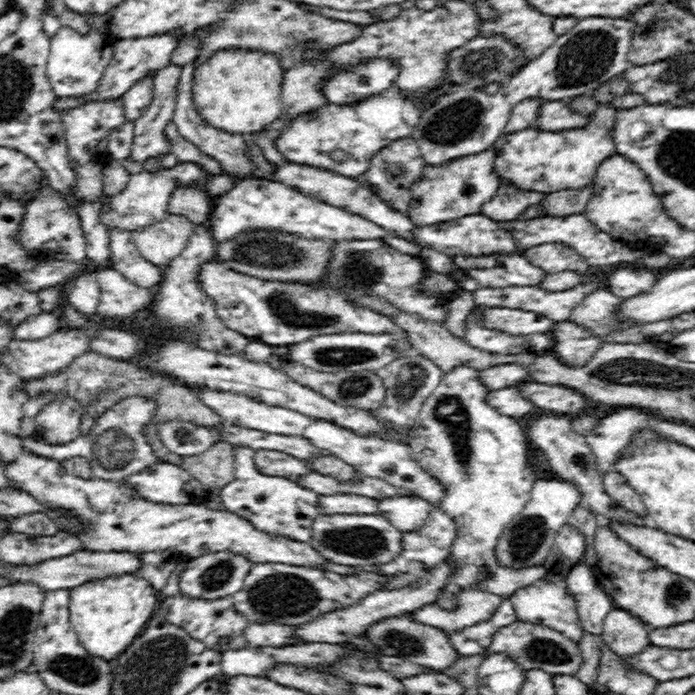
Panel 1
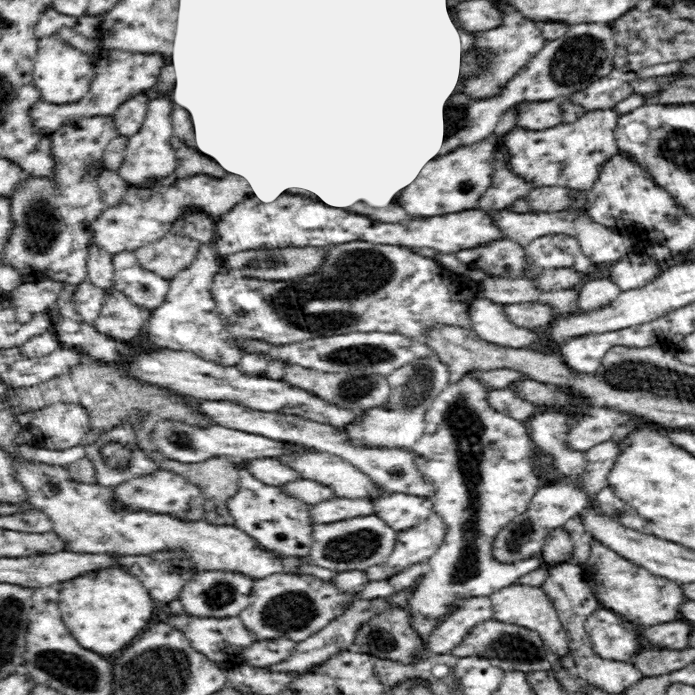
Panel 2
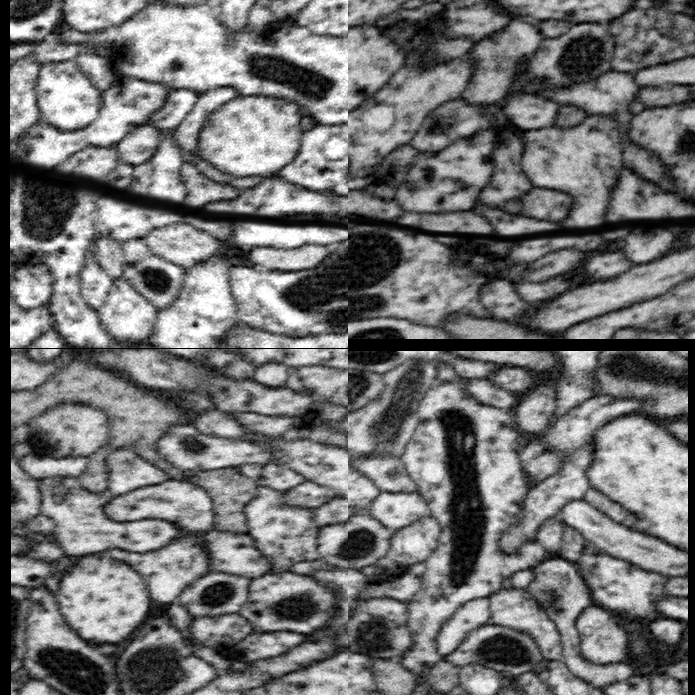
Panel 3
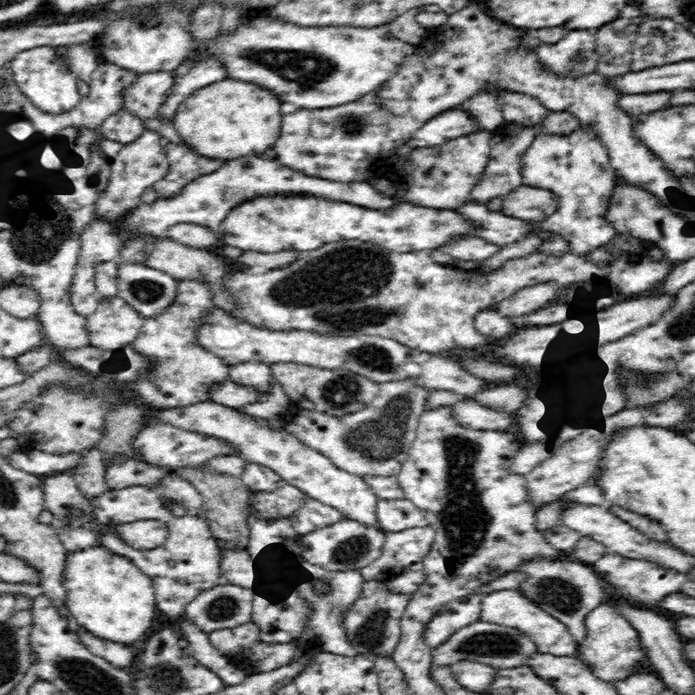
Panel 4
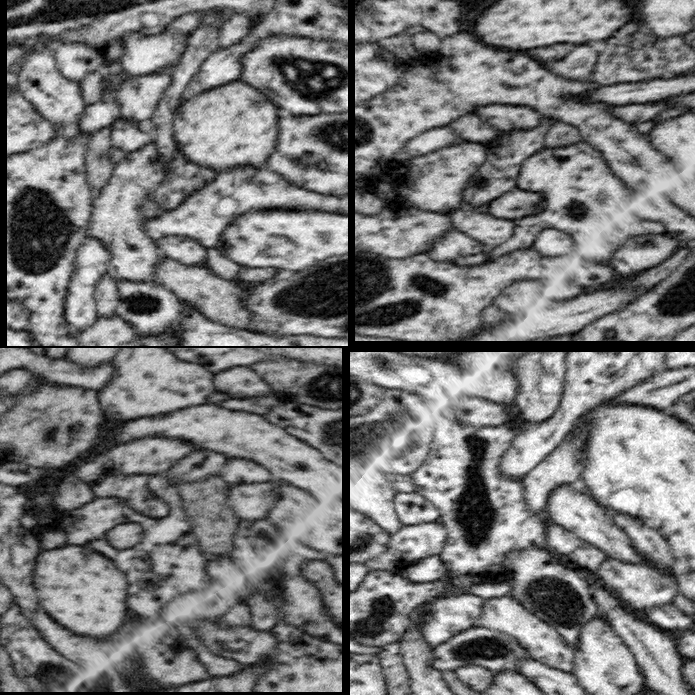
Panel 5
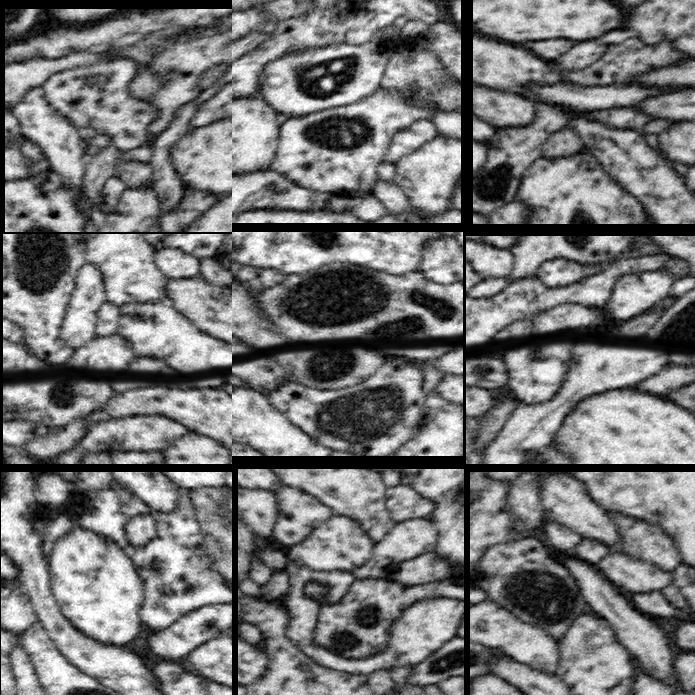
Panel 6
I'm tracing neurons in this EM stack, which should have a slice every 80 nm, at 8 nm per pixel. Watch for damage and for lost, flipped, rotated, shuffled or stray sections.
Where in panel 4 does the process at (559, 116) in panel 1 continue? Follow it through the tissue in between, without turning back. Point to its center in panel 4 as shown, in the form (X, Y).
(520, 109)

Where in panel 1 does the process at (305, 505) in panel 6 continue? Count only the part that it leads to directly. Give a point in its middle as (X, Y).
(353, 504)

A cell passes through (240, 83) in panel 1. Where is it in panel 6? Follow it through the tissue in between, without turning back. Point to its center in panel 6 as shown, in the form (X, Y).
(232, 136)

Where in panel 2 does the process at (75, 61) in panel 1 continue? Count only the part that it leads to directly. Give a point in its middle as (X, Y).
(63, 76)

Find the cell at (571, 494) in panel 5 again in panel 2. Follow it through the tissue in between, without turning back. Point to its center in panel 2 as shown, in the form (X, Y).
(671, 560)

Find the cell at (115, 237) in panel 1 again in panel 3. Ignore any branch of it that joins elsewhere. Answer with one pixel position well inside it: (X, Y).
(158, 281)

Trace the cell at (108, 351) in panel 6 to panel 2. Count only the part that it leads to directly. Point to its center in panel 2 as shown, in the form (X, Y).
(120, 319)

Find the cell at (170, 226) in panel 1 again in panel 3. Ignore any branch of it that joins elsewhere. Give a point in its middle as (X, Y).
(182, 244)

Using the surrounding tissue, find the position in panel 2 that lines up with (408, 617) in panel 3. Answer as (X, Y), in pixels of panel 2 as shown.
(406, 616)

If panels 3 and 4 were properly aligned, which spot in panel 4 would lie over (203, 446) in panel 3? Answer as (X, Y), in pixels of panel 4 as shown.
(188, 437)

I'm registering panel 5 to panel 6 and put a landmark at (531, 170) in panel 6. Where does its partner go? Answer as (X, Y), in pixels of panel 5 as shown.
(526, 166)

